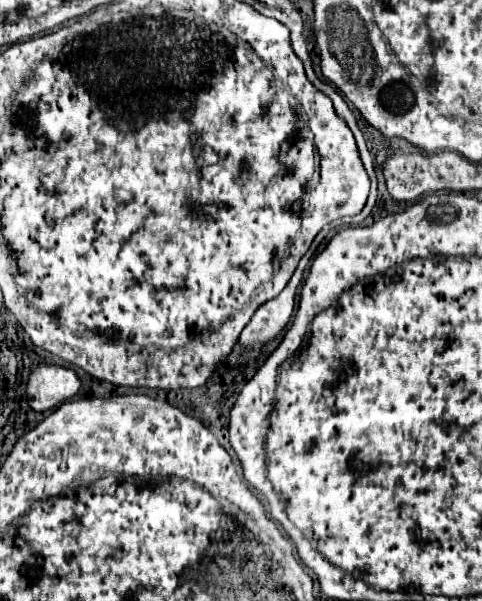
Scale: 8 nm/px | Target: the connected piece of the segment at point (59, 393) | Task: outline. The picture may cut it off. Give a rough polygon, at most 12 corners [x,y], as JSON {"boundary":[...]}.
{"boundary":[[42,364],[28,380],[28,404],[46,412],[80,390],[72,368]]}

